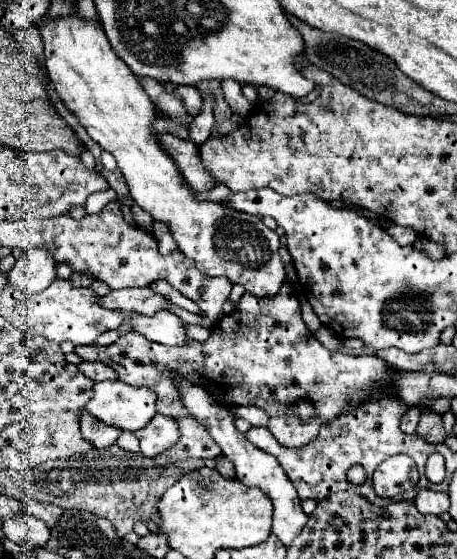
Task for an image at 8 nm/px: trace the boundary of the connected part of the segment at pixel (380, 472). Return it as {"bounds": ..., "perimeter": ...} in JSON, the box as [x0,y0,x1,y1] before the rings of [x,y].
{"bounds":[372,453,429,500],"perimeter":[[[397,453],[397,455],[388,458],[387,460],[382,462],[377,467],[377,469],[375,470],[375,472],[374,472],[373,476],[372,476],[372,484],[373,484],[373,488],[374,488],[374,491],[375,491],[376,495],[381,497],[381,498],[393,498],[393,497],[397,497],[397,496],[405,494],[405,500],[406,499],[407,500],[412,500],[416,496],[416,494],[412,493],[412,492],[417,492],[421,488],[429,488],[429,487],[417,487],[417,483],[419,483],[417,481],[419,481],[419,479],[421,479],[421,475],[419,475],[419,469],[417,469],[417,465],[415,465],[415,459],[413,459],[413,457],[409,457],[409,455],[405,455],[405,453]]]}

